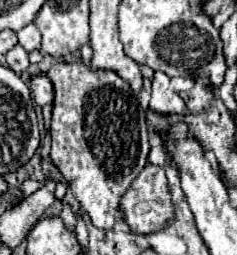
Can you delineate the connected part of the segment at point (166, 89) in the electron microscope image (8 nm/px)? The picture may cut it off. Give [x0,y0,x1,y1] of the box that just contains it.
[148,71,188,115]

